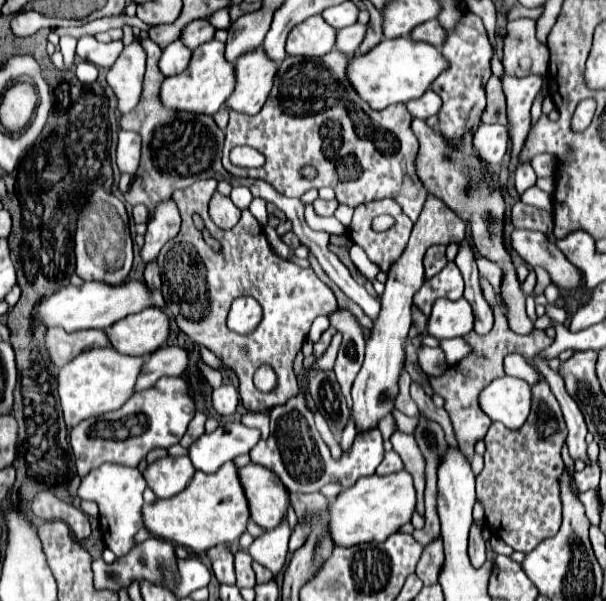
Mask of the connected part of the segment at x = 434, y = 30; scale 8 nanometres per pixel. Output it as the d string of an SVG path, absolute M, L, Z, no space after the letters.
M433 19L433 21L429 21L429 23L423 23L421 27L415 27L413 33L411 33L413 39L431 43L431 45L435 45L437 49L443 47L443 43L445 43L445 39L447 39L445 35L447 35L447 29L441 27L437 19Z

